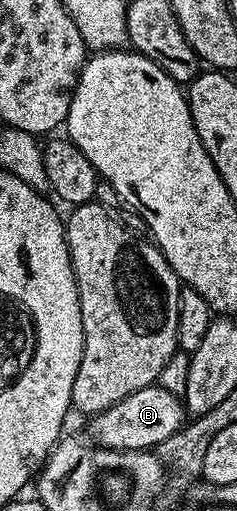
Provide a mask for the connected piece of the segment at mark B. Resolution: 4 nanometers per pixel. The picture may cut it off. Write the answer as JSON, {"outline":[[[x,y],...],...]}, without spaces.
{"outline":[[[162,384],[148,388],[140,388],[140,392],[132,392],[132,396],[124,396],[112,408],[93,415],[89,419],[90,430],[94,433],[93,441],[99,446],[107,446],[109,450],[149,450],[153,451],[168,436],[172,436],[184,425],[184,402]]]}

